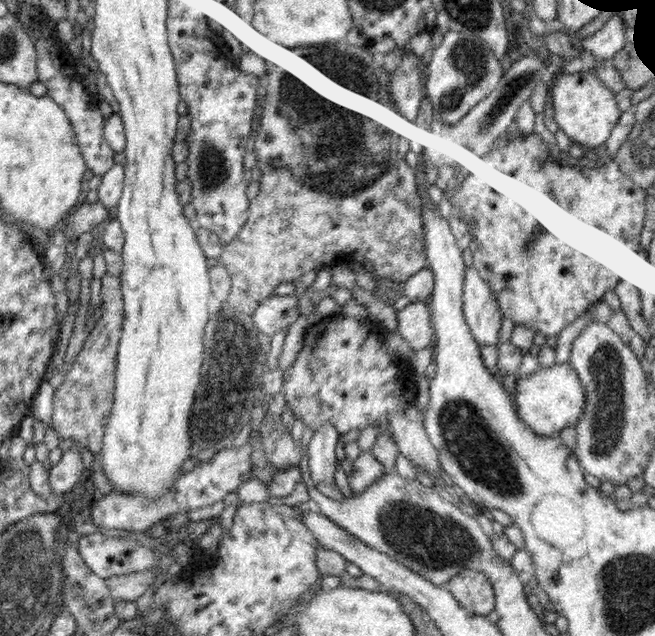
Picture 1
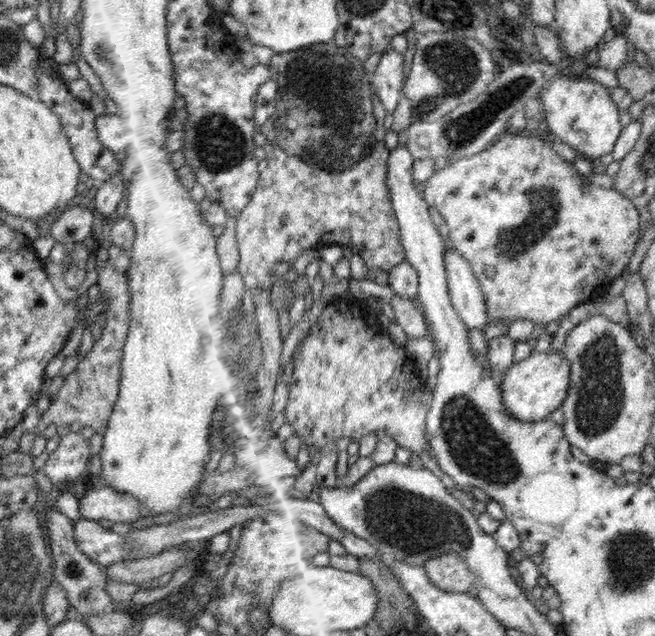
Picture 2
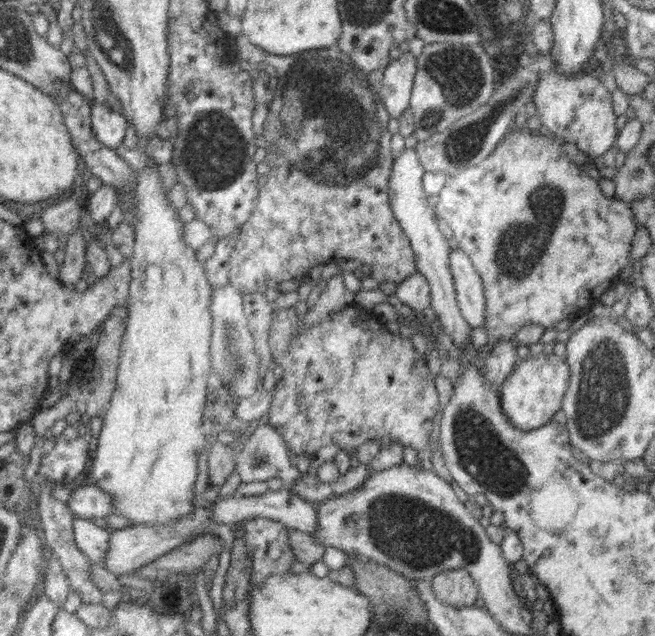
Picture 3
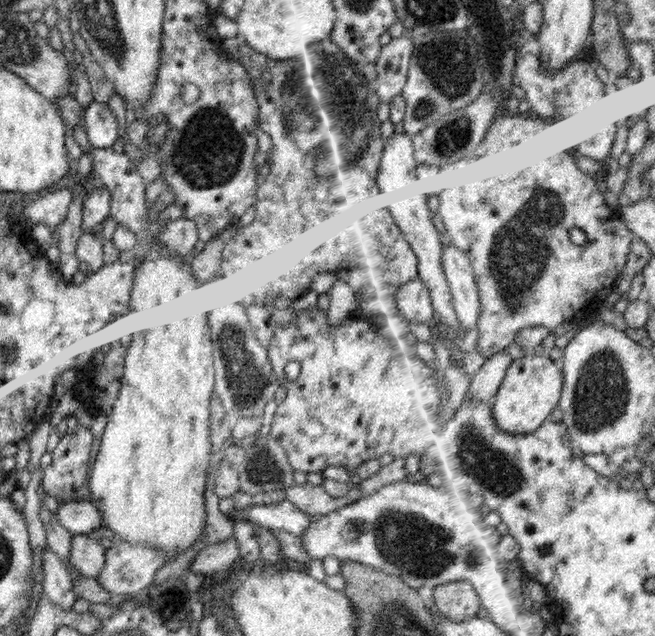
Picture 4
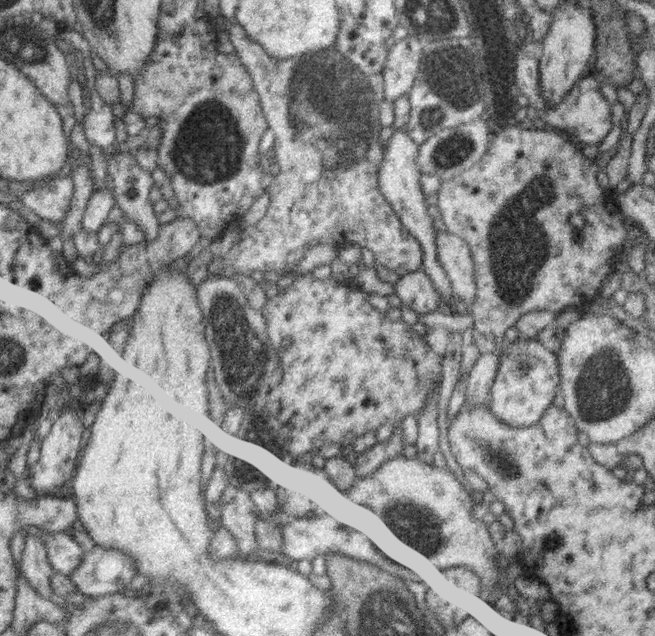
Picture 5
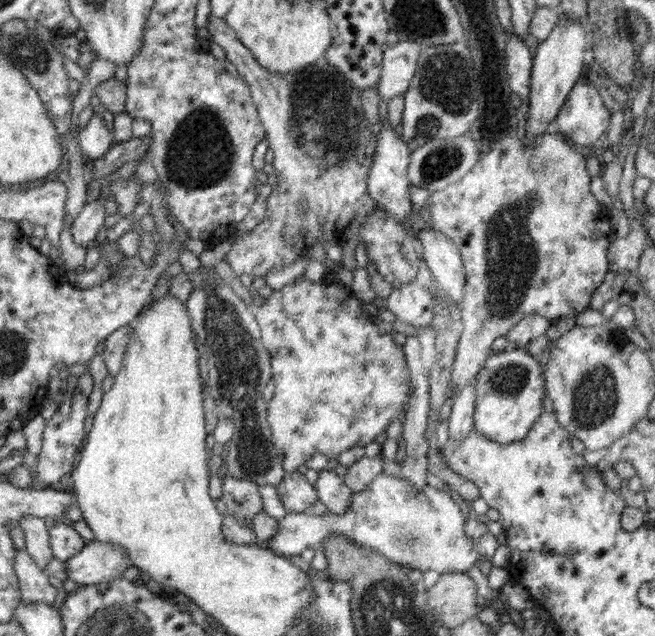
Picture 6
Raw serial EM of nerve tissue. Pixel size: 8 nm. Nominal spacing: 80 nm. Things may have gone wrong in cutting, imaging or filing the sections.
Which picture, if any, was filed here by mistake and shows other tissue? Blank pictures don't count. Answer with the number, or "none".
none

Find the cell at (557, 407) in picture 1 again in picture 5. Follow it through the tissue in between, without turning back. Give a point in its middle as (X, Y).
(528, 377)

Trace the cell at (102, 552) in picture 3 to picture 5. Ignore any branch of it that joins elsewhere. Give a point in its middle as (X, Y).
(64, 555)

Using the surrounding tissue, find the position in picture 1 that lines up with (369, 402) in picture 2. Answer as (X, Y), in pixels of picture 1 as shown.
(360, 402)

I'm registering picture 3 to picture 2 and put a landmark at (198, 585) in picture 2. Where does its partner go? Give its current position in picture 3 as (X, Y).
(189, 589)

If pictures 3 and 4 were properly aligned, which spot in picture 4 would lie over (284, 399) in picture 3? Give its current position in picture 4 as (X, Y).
(291, 415)

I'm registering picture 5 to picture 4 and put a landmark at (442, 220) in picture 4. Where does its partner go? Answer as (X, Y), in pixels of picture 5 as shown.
(445, 213)

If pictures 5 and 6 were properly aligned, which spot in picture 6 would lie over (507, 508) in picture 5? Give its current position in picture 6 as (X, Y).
(501, 517)

